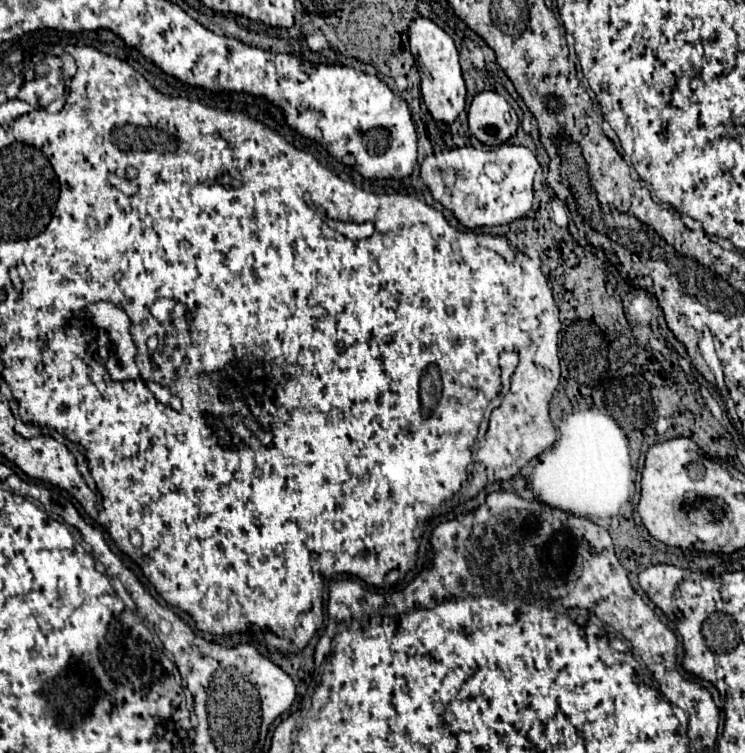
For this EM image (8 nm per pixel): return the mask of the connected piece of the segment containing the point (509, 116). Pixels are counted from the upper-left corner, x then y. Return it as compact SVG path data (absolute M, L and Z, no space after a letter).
M480 92L468 108L470 132L486 146L506 144L518 128L514 108L496 92Z

